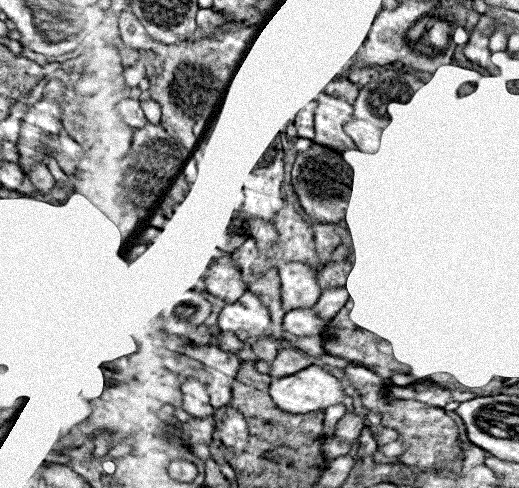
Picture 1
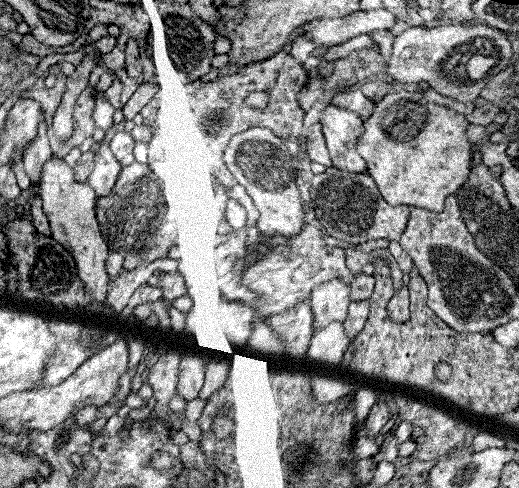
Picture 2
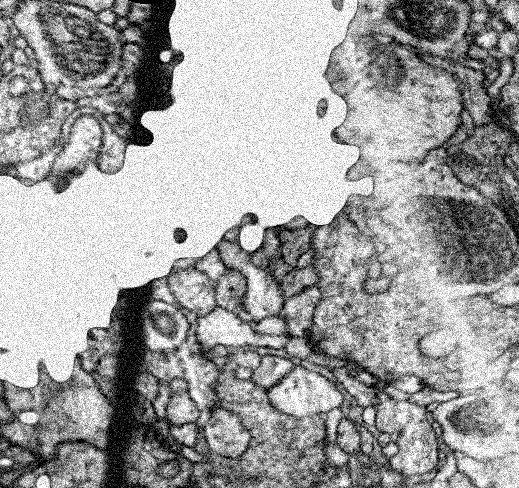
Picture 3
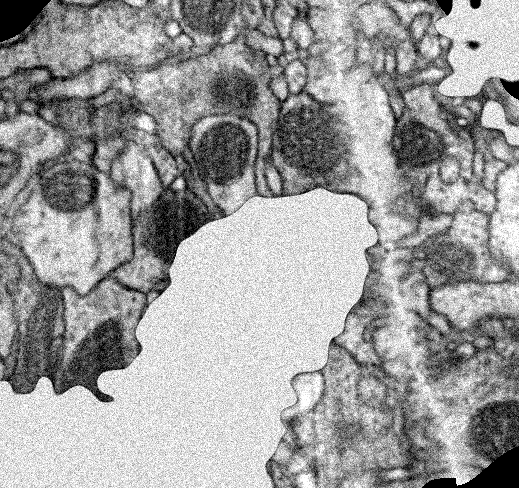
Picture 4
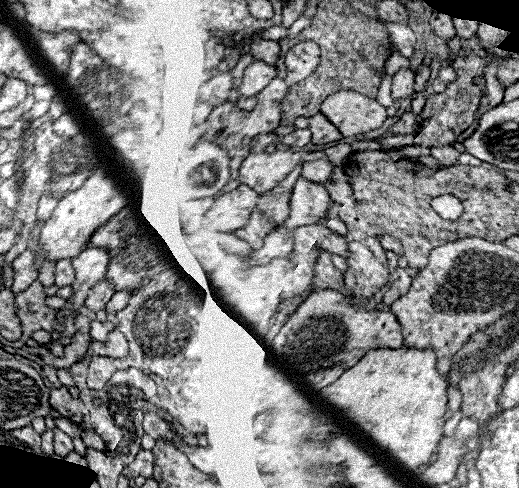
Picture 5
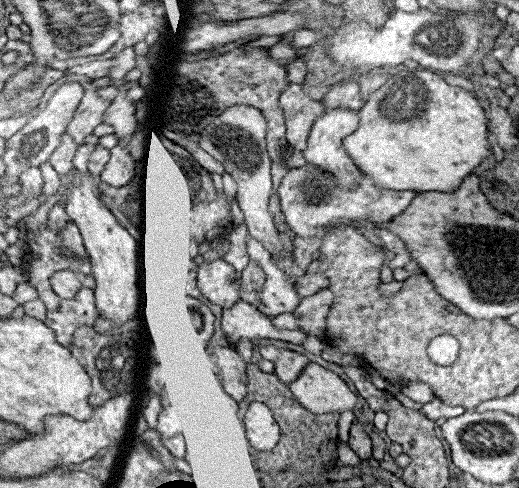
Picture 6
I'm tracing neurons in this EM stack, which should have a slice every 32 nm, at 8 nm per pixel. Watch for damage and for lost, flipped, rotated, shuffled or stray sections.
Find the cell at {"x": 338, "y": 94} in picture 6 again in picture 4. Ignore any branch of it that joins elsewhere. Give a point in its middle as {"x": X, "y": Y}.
{"x": 112, "y": 148}

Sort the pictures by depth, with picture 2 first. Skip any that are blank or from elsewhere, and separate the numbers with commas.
2, 4, 1, 5, 3, 6

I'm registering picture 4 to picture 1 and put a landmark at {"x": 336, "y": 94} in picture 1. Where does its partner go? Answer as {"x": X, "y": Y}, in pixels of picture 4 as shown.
{"x": 118, "y": 155}

